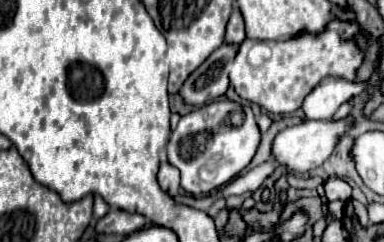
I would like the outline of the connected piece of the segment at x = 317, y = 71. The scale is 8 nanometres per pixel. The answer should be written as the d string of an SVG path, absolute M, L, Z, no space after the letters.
M333 21L329 23L329 29L317 37L301 35L289 41L269 40L265 43L245 38L237 49L235 63L229 73L229 83L241 99L257 103L271 113L293 113L301 107L303 99L311 93L313 87L319 85L321 79L329 75L337 75L349 81L355 79L355 73L363 61L363 53L355 41L345 45L341 43L339 33L343 29L345 23Z

